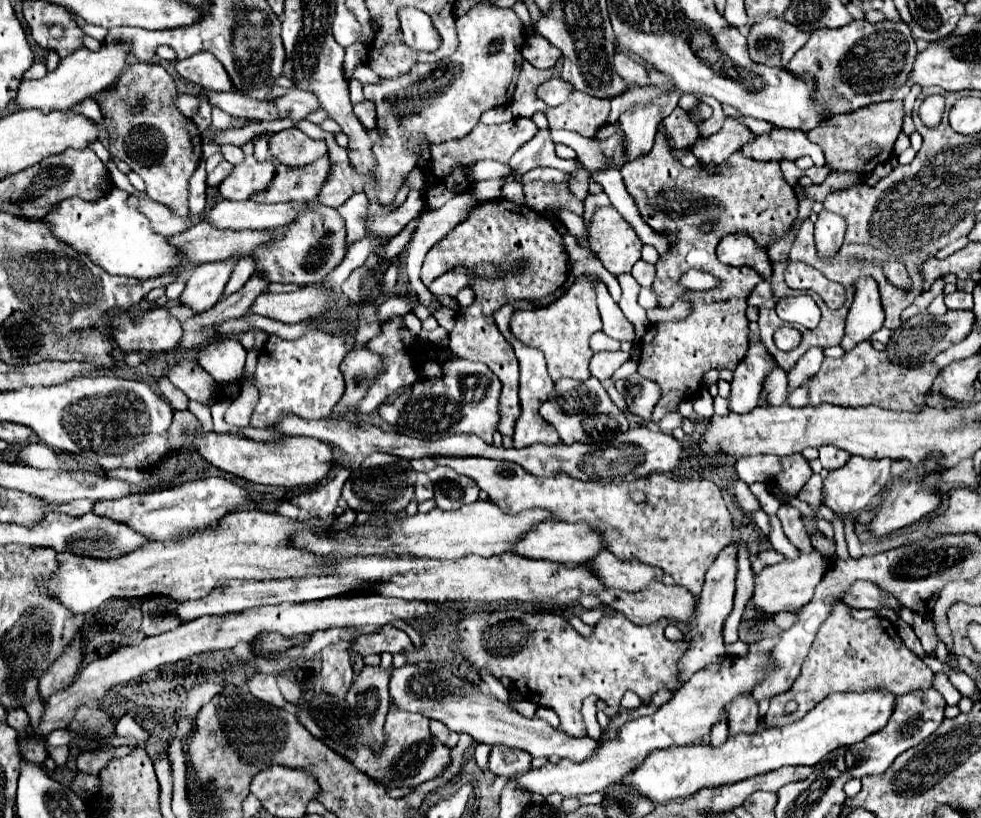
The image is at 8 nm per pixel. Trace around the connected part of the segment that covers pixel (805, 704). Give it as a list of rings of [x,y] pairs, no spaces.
[[[839,601],[833,613],[821,625],[811,651],[803,663],[801,675],[795,679],[793,687],[785,695],[773,697],[769,709],[785,709],[789,701],[797,703],[793,719],[801,719],[819,701],[831,693],[843,691],[869,691],[885,689],[895,695],[905,695],[917,689],[929,689],[933,681],[933,671],[905,647],[895,625],[883,617],[871,617],[867,621],[857,621],[851,617],[851,609]]]

